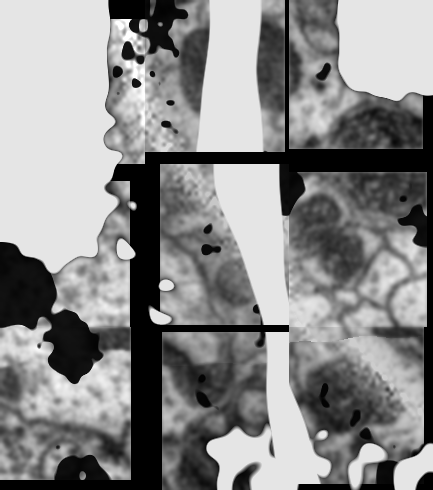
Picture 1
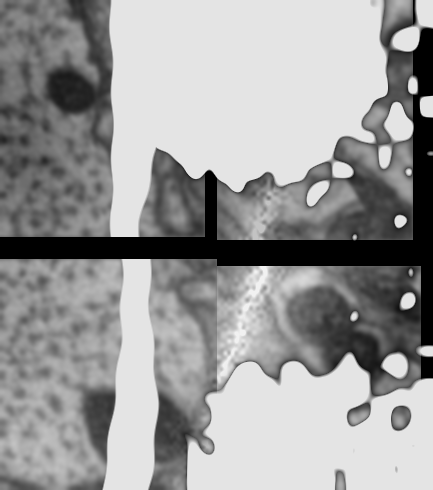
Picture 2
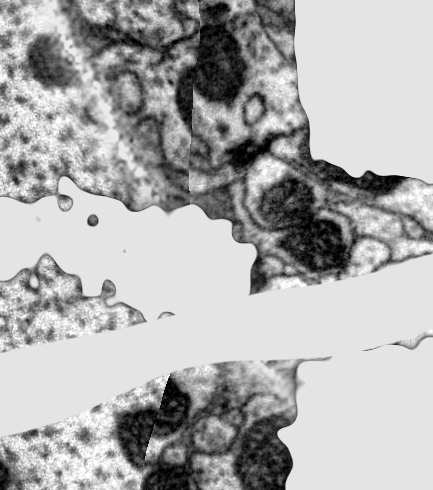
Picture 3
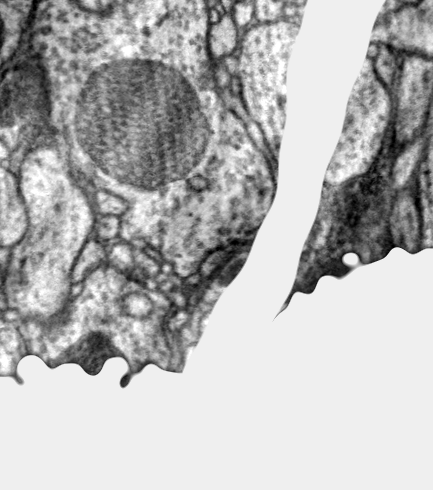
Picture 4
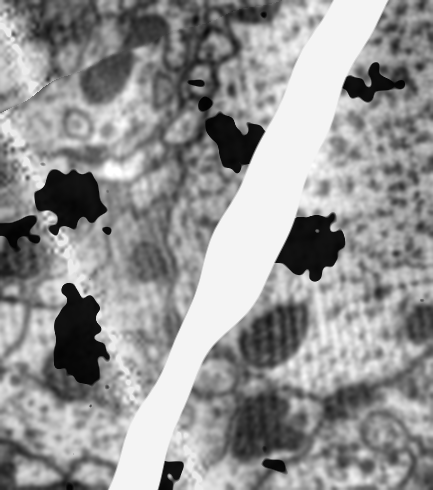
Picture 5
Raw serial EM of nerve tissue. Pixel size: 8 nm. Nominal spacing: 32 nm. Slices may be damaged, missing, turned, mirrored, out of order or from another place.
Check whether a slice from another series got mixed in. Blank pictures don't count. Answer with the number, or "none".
4

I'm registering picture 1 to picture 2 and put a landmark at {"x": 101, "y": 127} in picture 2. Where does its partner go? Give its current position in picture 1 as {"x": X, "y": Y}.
{"x": 117, "y": 109}

